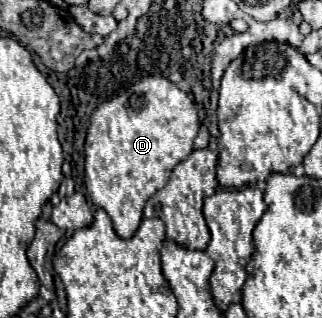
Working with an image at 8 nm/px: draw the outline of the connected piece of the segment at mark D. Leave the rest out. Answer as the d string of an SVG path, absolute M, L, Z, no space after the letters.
M146 76L94 110L84 146L84 182L92 202L106 210L120 238L134 236L146 200L164 188L172 168L192 152L198 128L192 98L164 76Z

